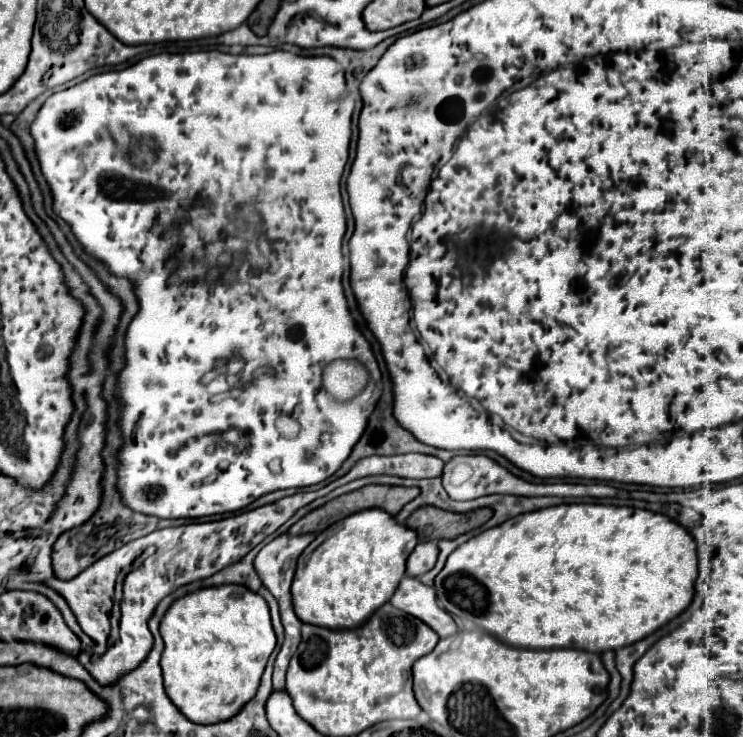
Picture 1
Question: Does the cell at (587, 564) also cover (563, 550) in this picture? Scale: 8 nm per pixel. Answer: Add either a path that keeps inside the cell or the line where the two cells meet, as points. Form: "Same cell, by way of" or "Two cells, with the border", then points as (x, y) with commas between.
Same cell, by way of (578, 554)

